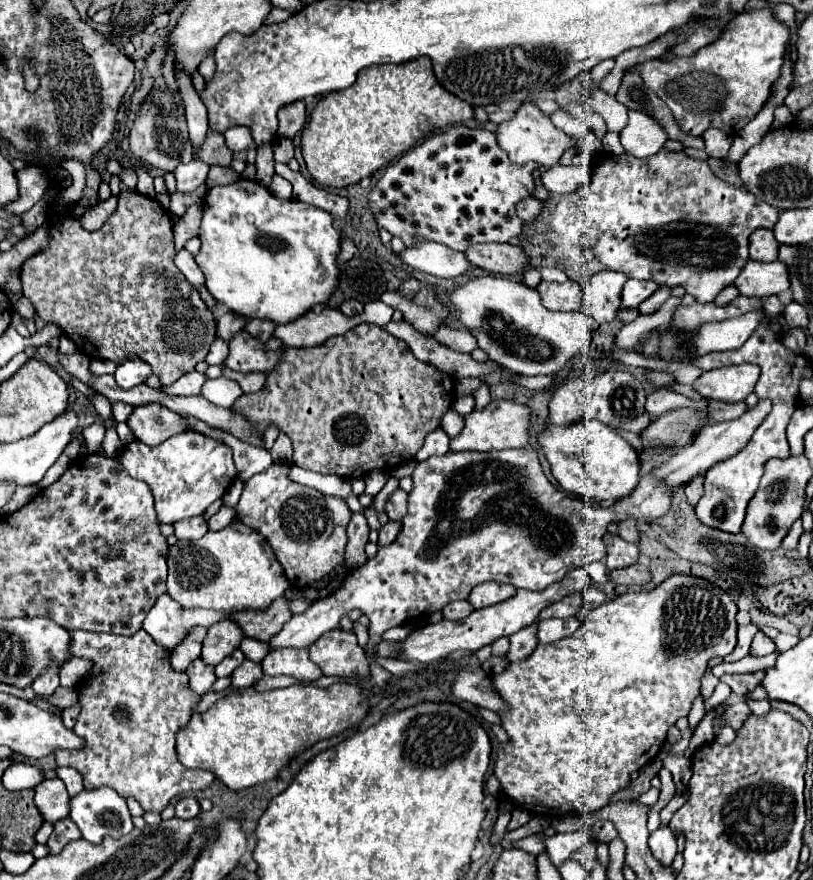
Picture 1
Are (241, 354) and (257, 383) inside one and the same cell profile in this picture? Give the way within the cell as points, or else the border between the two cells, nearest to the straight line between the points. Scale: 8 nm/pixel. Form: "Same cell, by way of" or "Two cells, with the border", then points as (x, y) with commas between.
Two cells, with the border (224, 366), (228, 366), (229, 368), (231, 368), (231, 370), (236, 370), (237, 372), (266, 372), (268, 375)

